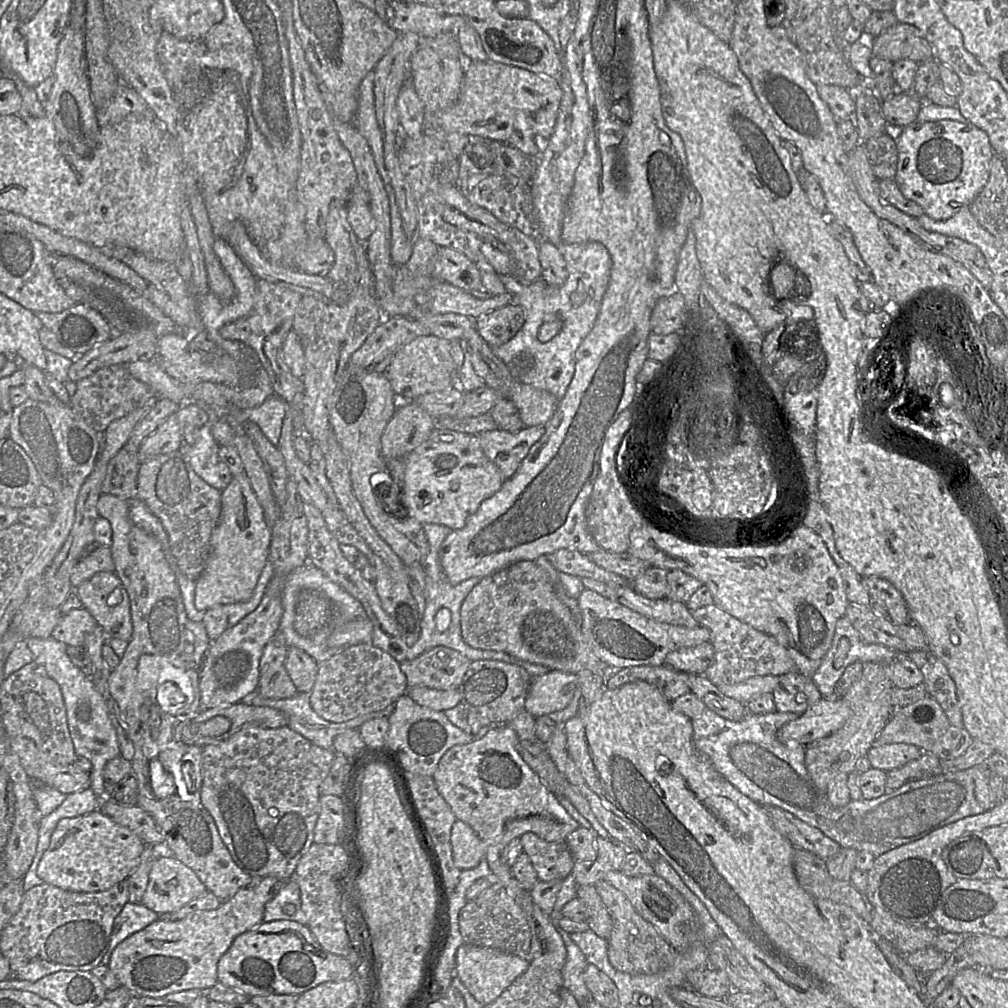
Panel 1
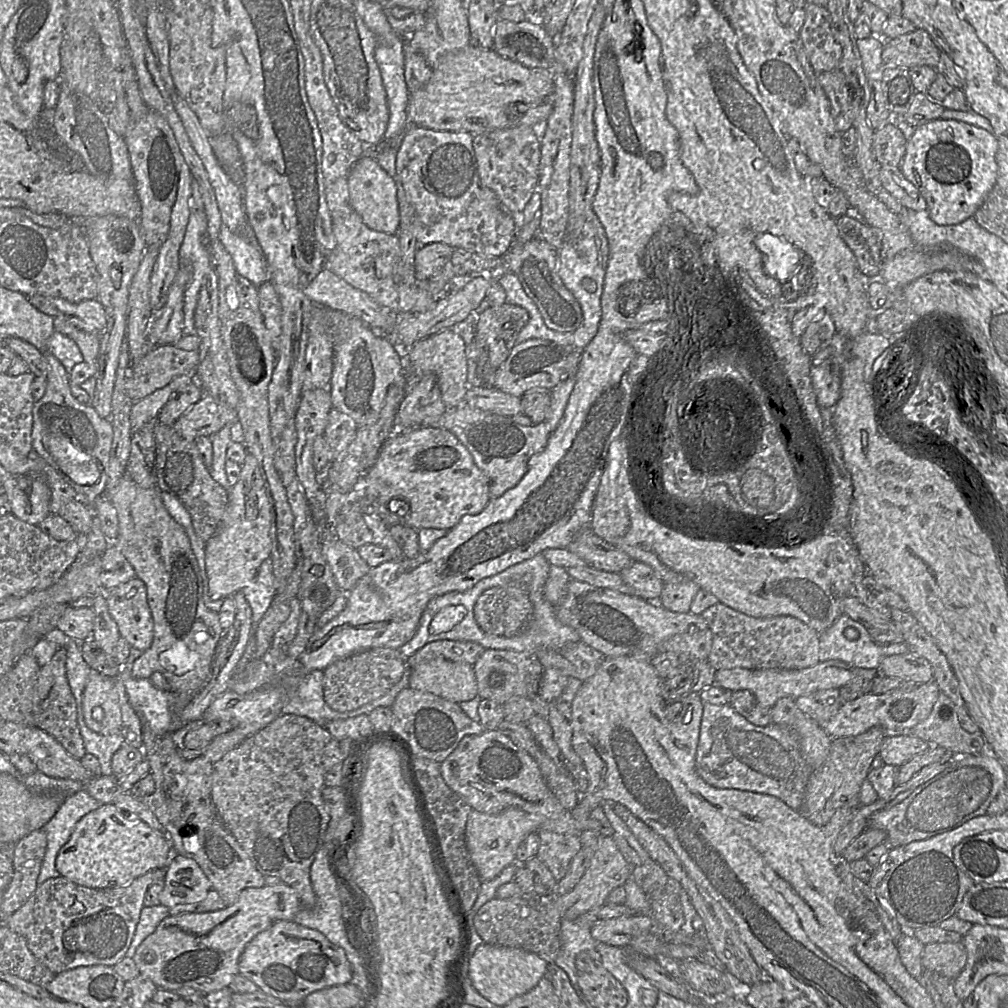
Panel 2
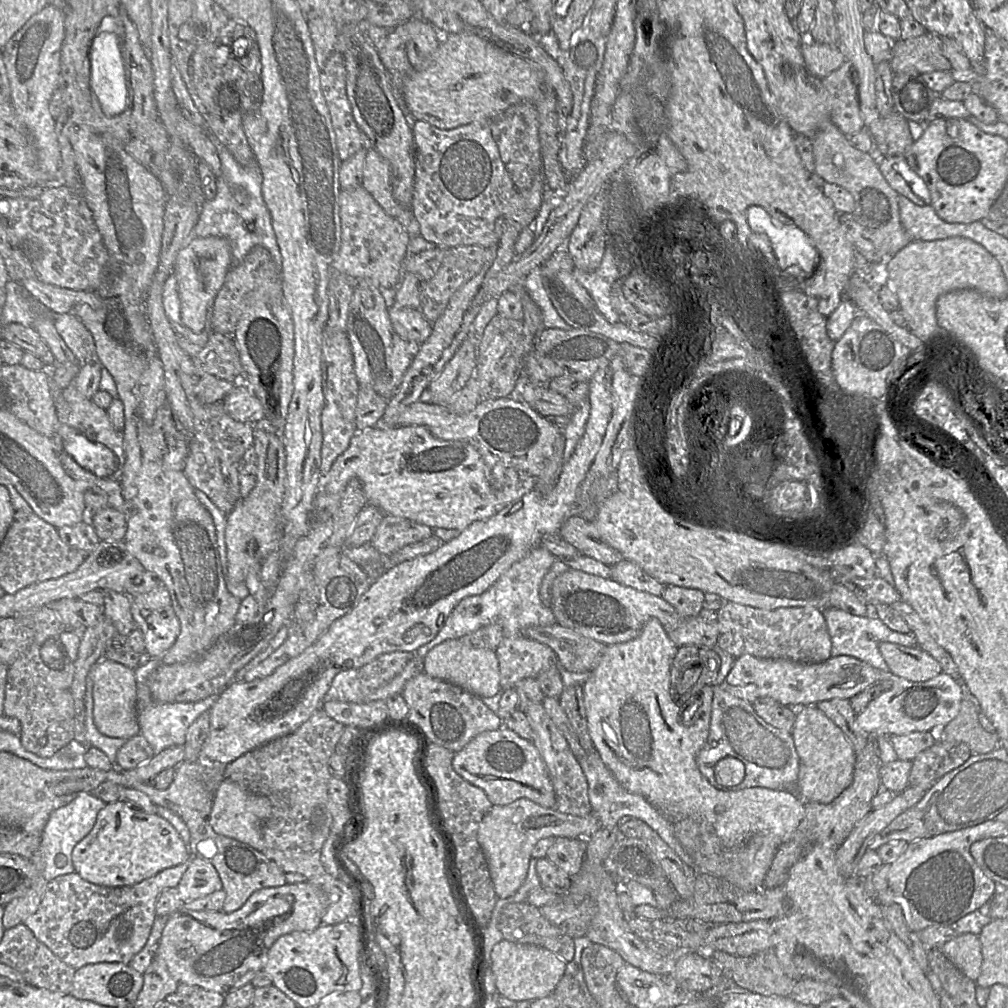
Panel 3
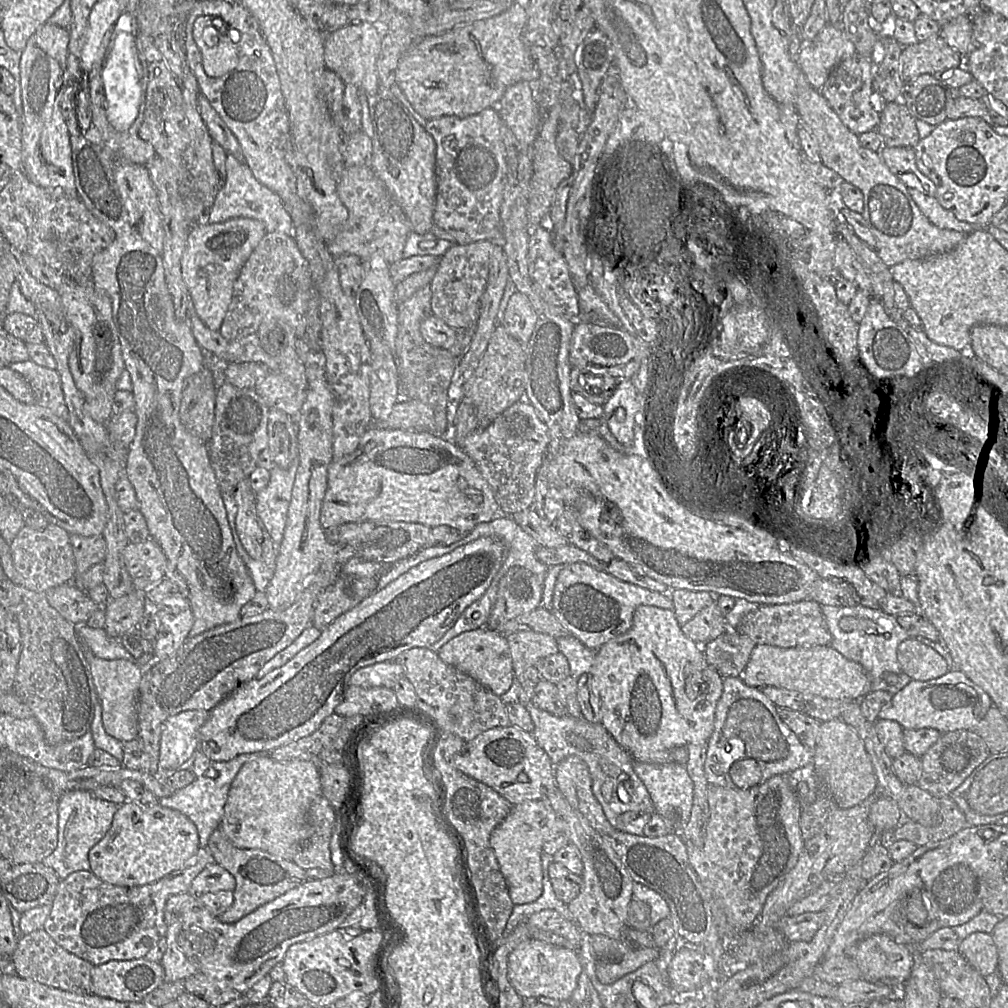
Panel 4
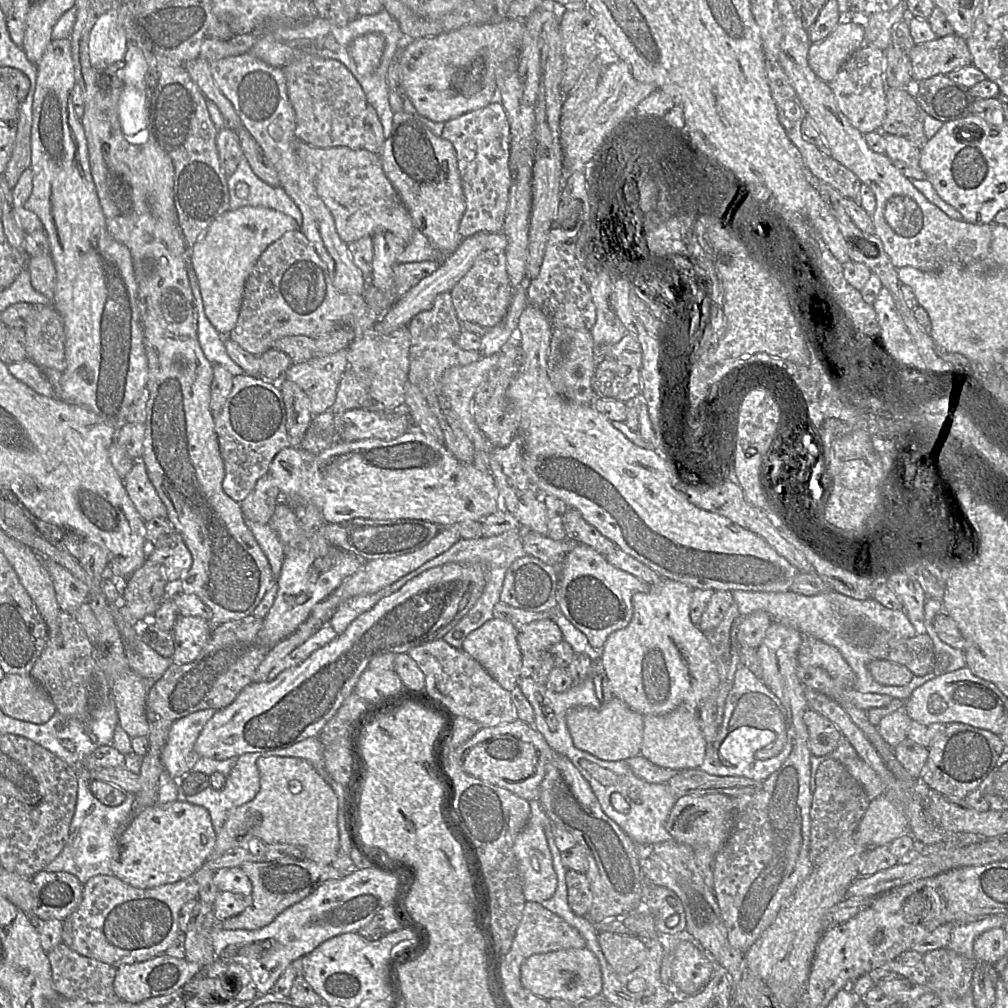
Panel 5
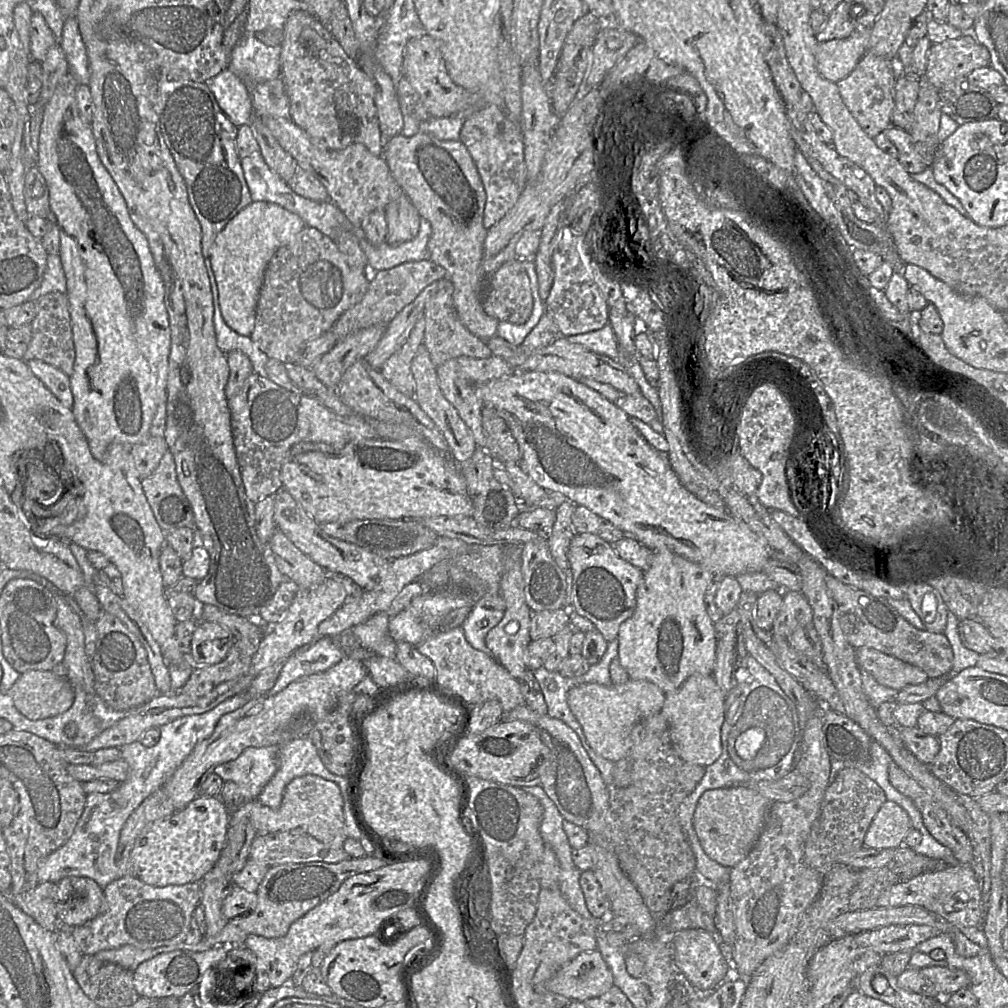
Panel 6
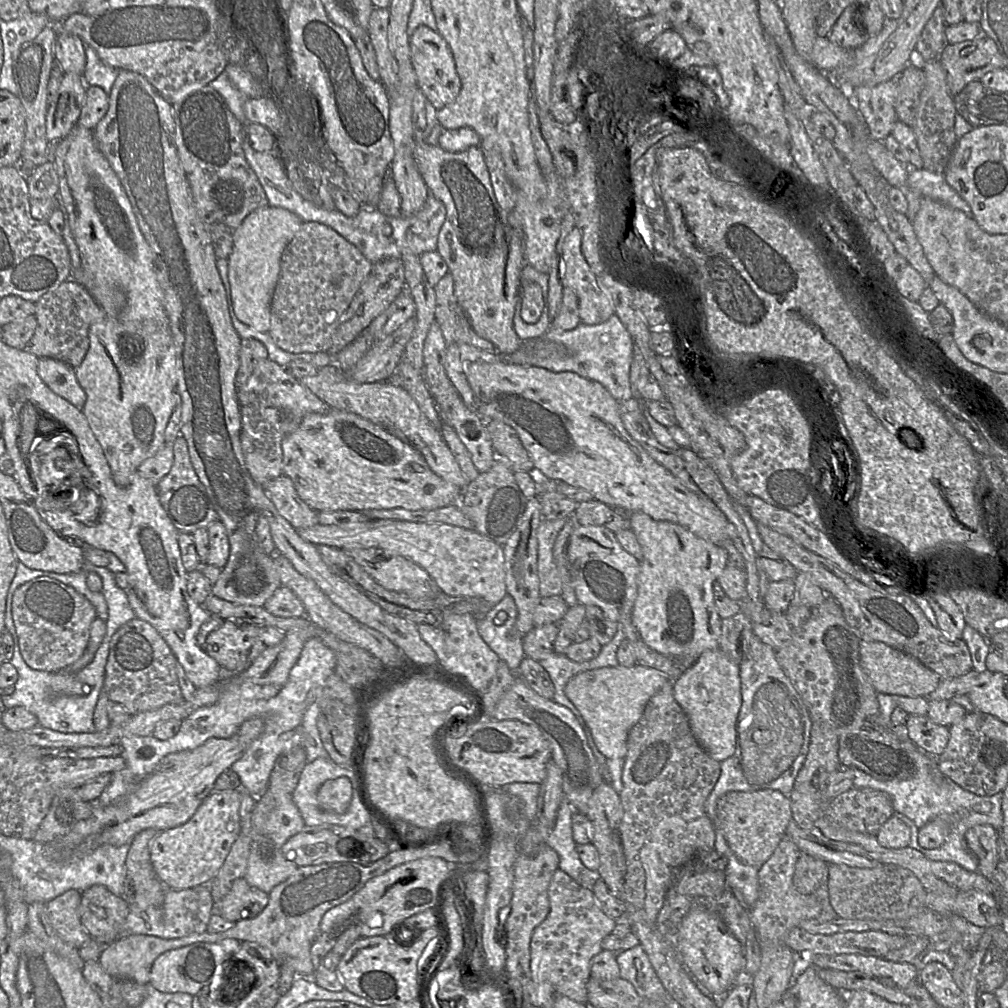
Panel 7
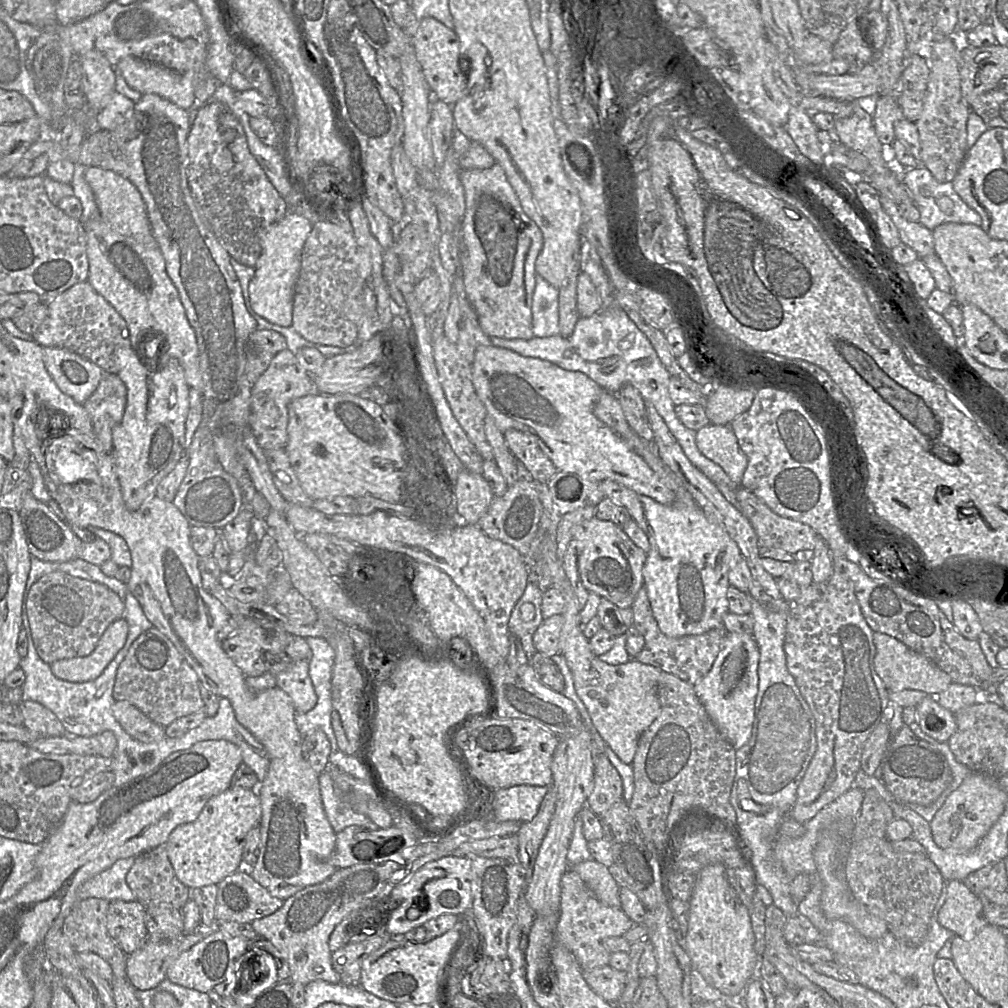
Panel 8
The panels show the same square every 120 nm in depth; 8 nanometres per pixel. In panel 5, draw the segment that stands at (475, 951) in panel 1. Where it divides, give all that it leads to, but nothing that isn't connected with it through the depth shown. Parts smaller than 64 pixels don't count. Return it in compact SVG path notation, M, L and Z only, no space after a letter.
M587 948L534 954L521 965L520 979L523 987L536 996L547 1000L561 999L571 1004L597 996L602 991L602 974L599 962Z

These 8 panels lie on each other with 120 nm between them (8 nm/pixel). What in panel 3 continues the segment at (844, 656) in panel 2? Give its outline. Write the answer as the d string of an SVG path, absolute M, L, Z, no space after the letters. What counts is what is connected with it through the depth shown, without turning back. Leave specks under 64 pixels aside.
M827 607L823 611L828 633L831 638L831 657L847 655L857 658L870 666L888 672L879 646L881 643L890 642L906 647L916 647L916 638L909 633L899 633L888 628L880 619L868 616L855 616L848 612L833 607Z

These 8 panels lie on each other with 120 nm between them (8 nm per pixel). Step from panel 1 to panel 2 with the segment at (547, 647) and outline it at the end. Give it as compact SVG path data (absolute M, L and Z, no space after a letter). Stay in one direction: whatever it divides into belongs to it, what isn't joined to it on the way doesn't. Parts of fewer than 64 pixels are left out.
M514 579L504 586L486 589L478 597L473 614L479 627L487 634L513 637L524 632L534 619L534 607L528 592L528 579Z

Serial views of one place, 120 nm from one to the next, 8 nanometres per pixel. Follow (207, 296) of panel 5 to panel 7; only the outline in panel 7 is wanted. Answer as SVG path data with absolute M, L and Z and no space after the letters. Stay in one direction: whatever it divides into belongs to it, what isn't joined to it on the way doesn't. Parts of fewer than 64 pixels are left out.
M266 206L248 214L233 235L233 250L227 258L230 285L229 309L240 322L258 332L267 332L269 329L271 301L280 275L281 256L286 246L301 229L302 224L303 221L291 211Z

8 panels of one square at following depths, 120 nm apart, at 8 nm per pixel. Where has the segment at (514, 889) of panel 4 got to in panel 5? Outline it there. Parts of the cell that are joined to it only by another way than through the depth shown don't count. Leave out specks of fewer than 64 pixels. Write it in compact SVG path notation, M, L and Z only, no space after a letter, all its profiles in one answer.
M529 819L513 848L526 902L541 903L550 899L556 890L557 876L544 827L530 823Z

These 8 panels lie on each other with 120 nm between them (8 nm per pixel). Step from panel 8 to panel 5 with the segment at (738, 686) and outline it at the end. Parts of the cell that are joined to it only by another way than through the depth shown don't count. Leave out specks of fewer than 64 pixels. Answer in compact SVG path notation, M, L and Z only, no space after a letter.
M682 704L666 714L644 716L640 755L651 763L678 772L698 769L703 764L706 749L707 742L699 724L697 708Z

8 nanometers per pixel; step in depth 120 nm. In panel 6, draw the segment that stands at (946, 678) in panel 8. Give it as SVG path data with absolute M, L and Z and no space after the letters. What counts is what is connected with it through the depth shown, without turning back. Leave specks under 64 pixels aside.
M868 647L856 649L861 670L866 670L881 685L900 691L929 678L920 668Z

